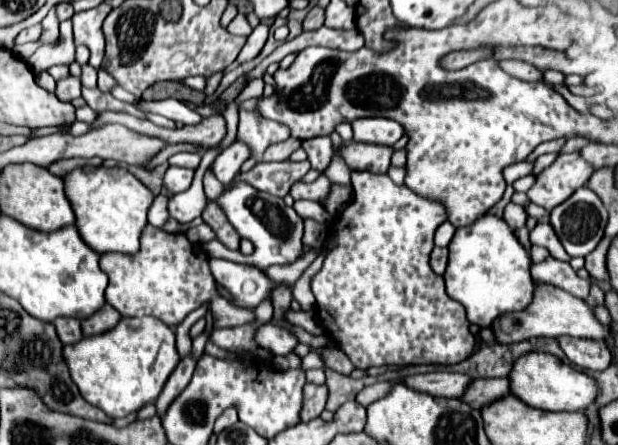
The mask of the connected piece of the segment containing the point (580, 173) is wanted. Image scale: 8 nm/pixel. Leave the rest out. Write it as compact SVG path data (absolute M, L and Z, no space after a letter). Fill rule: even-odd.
M578 151L560 153L560 157L536 177L536 185L526 195L532 203L550 211L586 185L592 173L592 165Z

